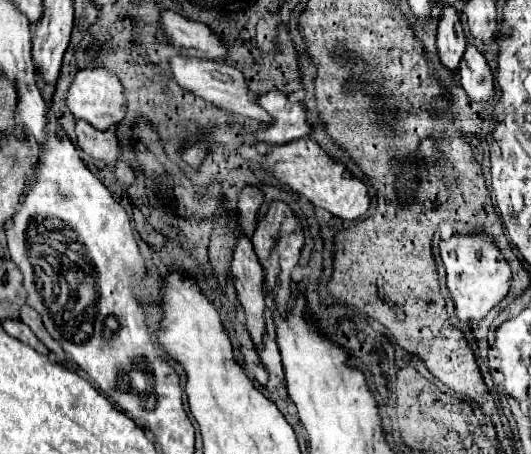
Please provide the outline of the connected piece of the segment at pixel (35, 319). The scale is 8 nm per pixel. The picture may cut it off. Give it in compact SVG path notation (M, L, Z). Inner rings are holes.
M25 304L19 308L19 320L21 322L25 322L33 332L35 332L35 336L51 350L51 352L55 352L55 356L57 356L57 362L65 362L65 352L61 352L61 346L49 336L49 332L45 330L45 326L43 326L43 322L41 322L41 316L31 308L31 306L27 306L25 308Z

